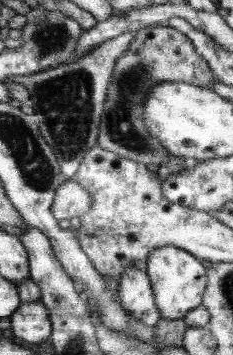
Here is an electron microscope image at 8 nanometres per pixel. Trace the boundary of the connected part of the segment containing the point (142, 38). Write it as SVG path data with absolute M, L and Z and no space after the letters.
M155 25L139 29L130 40L127 50L124 50L115 61L108 85L107 98L104 102L101 122L99 123L96 144L109 152L117 153L117 156L128 157L129 160L137 161L138 164L159 167L170 155L168 148L161 144L157 137L148 131L144 121L144 100L148 94L160 82L186 82L187 84L199 85L201 88L210 88L215 81L215 73L209 68L208 61L196 51L192 40L177 28Z

